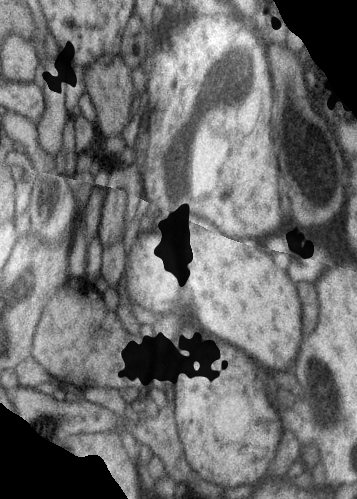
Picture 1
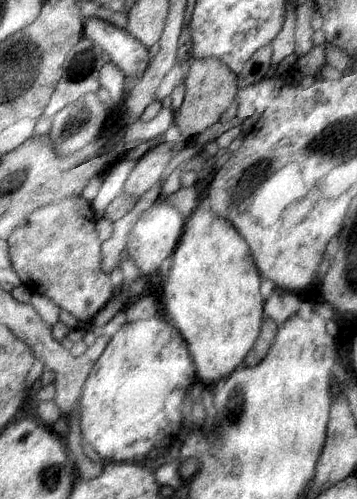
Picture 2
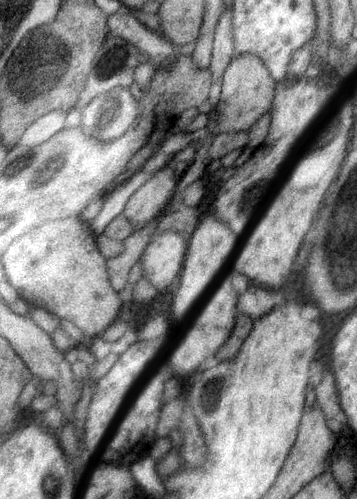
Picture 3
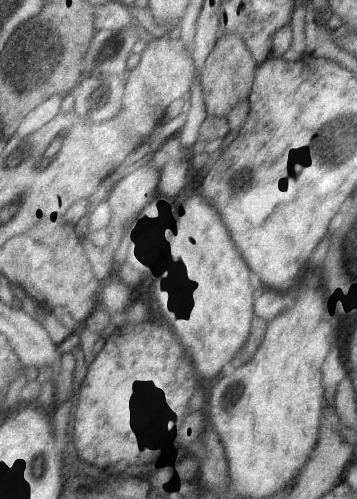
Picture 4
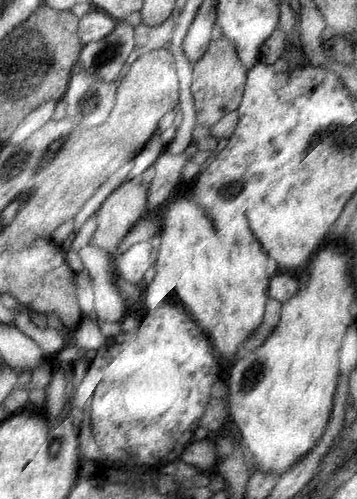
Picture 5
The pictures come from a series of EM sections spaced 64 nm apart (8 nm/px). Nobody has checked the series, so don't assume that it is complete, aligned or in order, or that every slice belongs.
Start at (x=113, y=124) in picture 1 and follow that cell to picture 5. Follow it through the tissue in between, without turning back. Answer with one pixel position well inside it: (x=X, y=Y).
(x=218, y=77)

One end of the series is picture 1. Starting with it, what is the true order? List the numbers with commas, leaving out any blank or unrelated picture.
1, 2, 3, 4, 5

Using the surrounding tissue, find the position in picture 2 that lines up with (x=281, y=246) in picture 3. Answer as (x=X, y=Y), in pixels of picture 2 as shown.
(x=309, y=247)

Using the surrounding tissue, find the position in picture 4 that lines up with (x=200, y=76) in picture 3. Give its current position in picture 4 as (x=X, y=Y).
(x=182, y=65)

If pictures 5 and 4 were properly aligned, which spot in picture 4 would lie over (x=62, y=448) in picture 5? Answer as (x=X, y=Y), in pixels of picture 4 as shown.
(x=50, y=461)

